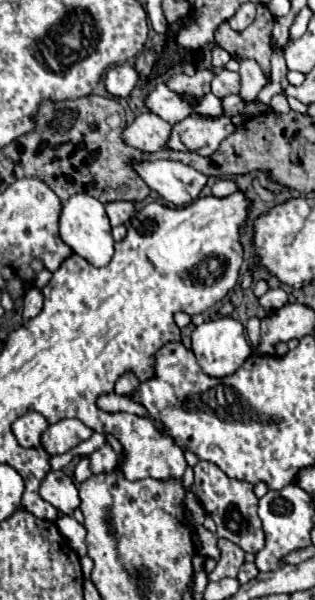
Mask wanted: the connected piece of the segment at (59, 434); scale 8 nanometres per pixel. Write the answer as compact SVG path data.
M70 418L70 420L60 420L56 424L50 424L44 434L42 434L42 448L54 456L54 454L64 454L72 448L76 448L80 442L88 440L92 436L92 430L84 426L80 420Z

